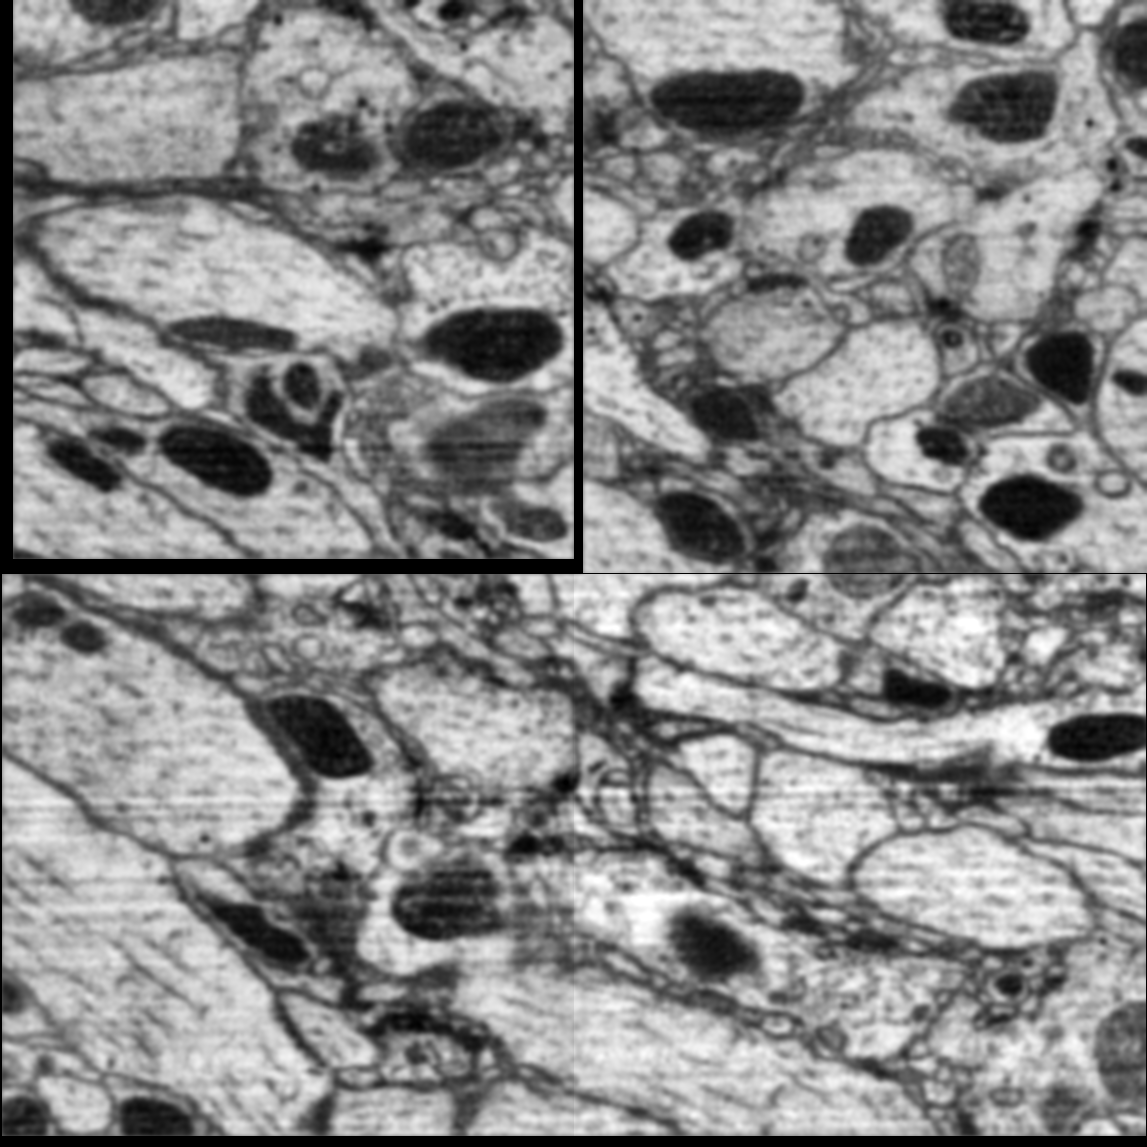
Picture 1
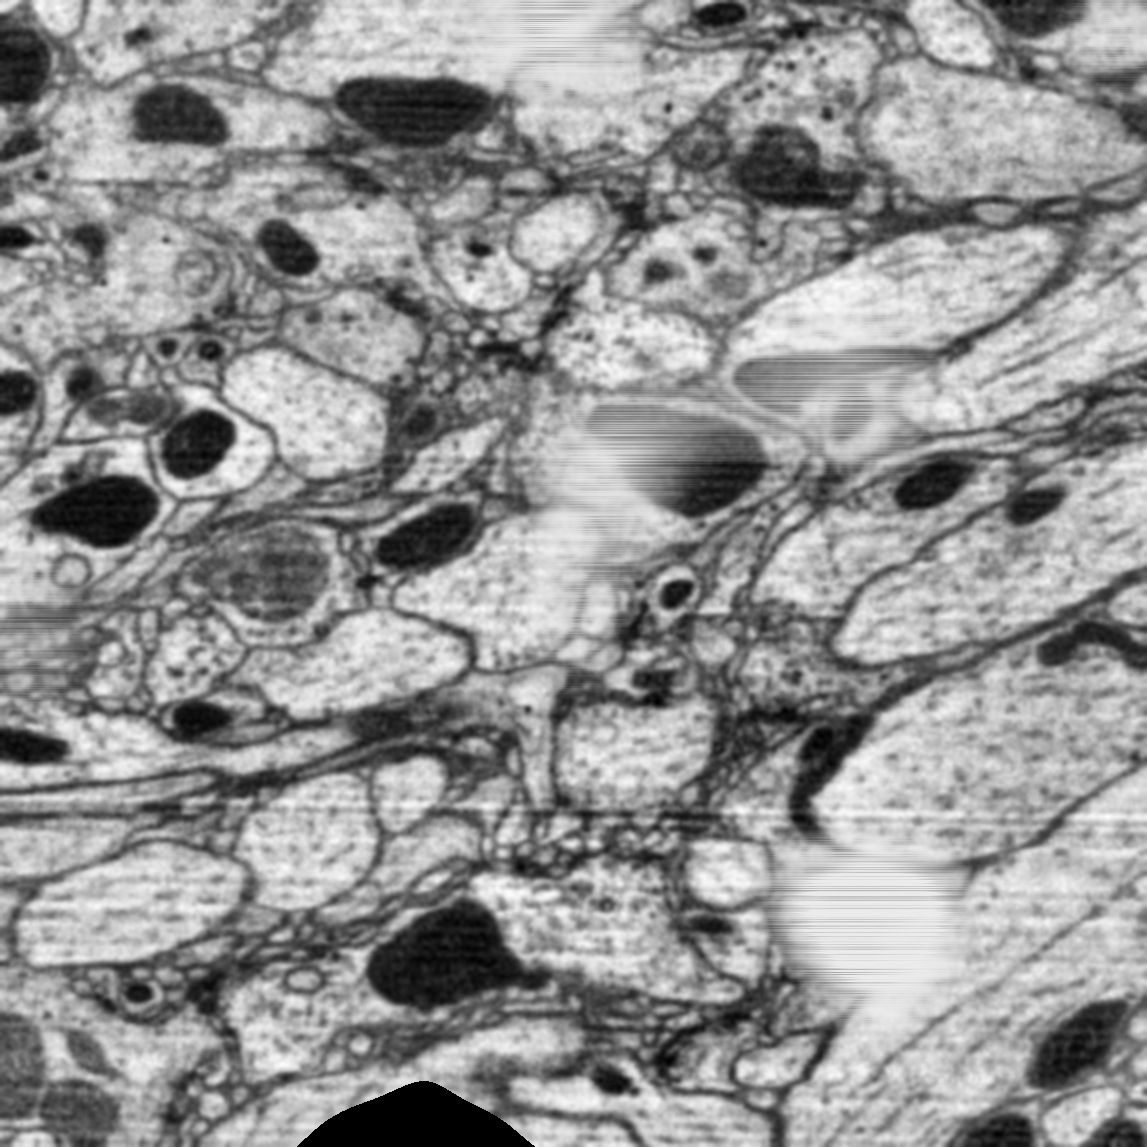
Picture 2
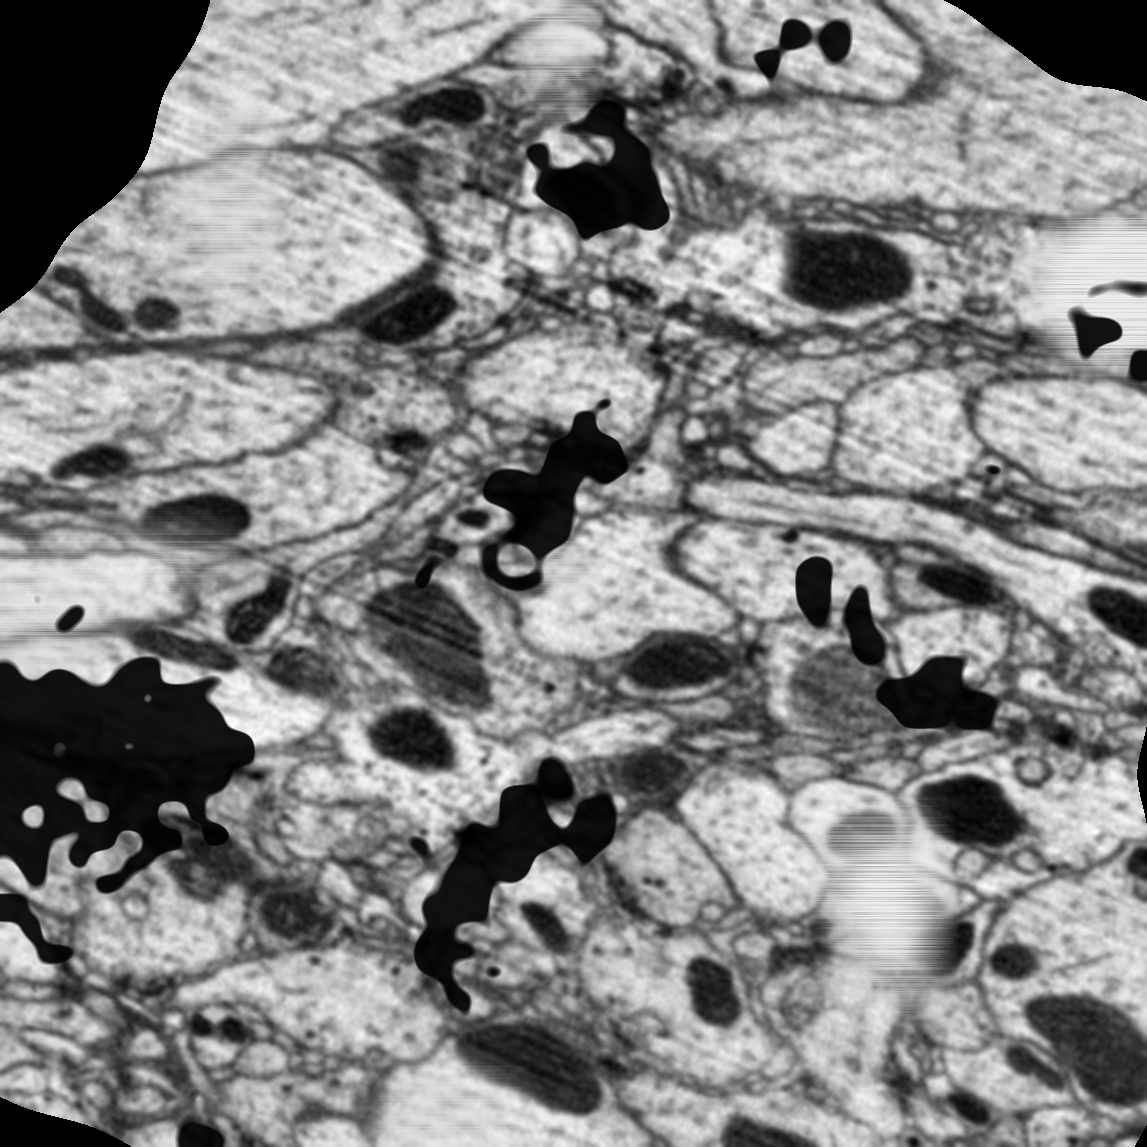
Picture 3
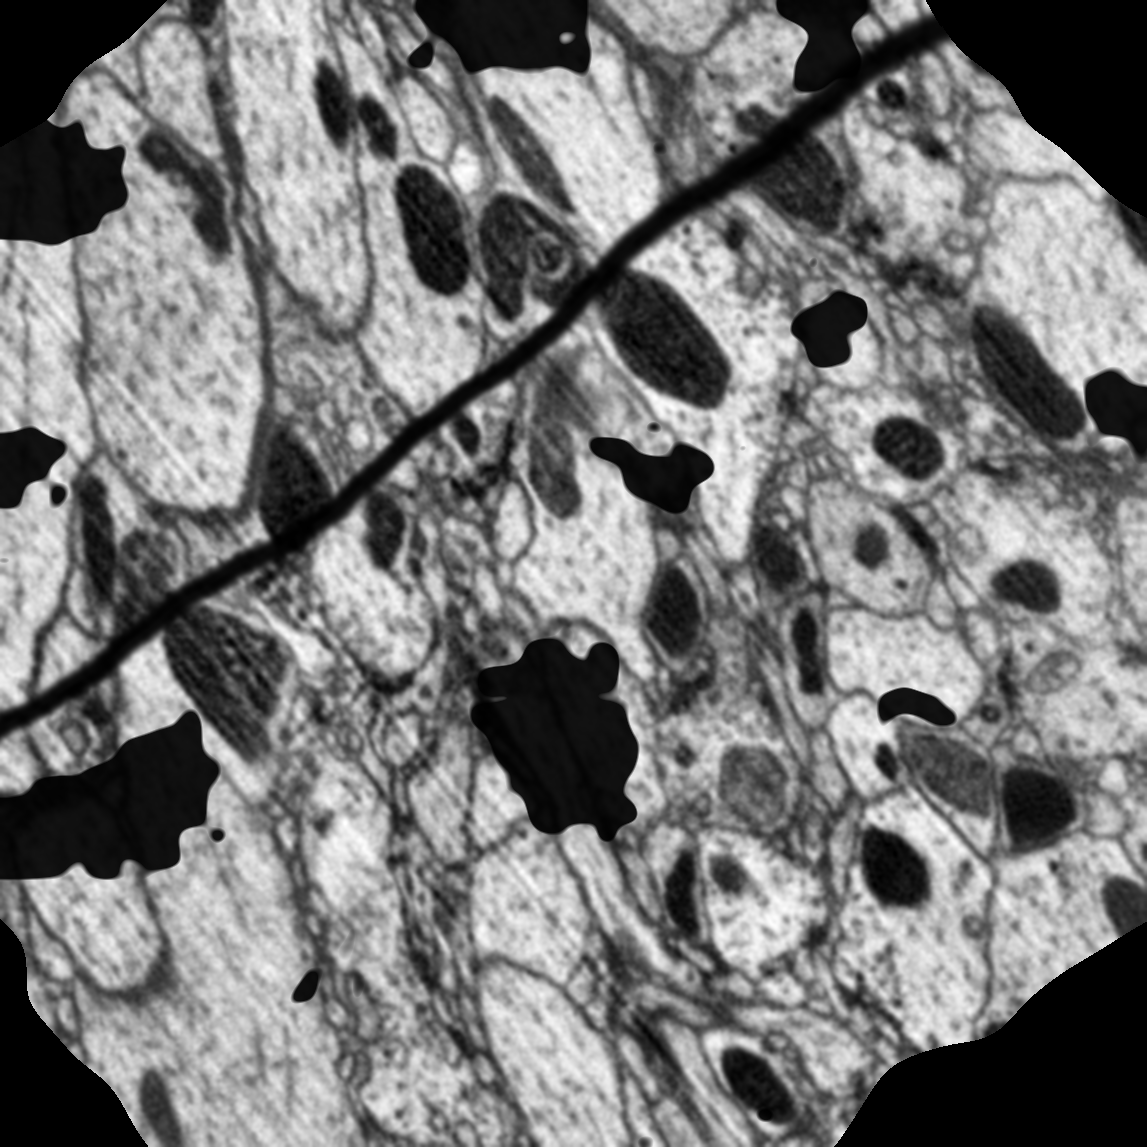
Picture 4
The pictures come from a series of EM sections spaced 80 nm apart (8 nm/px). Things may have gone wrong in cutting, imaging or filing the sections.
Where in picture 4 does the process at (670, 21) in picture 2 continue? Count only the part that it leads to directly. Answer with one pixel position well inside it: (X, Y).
(936, 85)

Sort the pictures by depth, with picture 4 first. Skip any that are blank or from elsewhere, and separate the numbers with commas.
4, 1, 3, 2

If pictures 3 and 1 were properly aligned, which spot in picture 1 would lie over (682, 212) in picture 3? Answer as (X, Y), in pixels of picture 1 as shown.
(535, 937)

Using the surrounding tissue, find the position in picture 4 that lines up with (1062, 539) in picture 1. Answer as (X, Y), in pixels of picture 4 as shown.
(896, 924)

